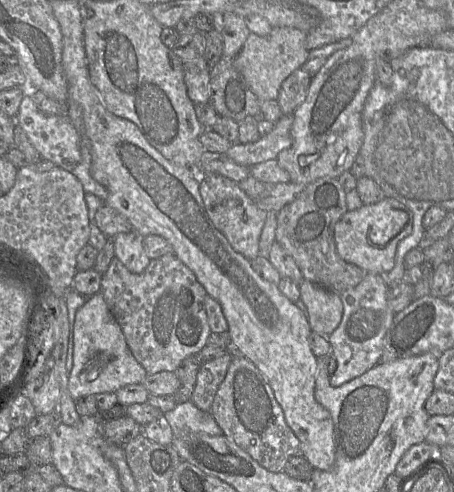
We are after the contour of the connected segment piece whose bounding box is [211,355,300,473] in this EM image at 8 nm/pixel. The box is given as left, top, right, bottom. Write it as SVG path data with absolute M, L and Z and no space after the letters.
M242 355L233 356L215 395L211 415L227 438L270 472L282 472L287 460L299 454L300 442L287 425L272 388L261 371Z

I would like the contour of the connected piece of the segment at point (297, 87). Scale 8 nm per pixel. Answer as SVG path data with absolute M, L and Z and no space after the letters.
M299 68L282 83L277 98L282 115L294 114L305 101L310 81L311 76L303 68Z

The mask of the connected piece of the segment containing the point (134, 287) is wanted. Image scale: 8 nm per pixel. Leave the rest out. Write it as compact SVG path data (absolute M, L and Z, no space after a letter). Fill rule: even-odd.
M174 253L150 260L140 274L130 272L115 256L102 275L100 292L120 325L133 356L148 375L175 372L186 358L199 354L208 343L212 331L204 307L207 292L194 273Z

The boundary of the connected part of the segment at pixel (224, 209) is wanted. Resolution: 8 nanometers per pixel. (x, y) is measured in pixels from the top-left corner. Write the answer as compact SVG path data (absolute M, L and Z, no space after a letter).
M215 173L198 174L198 176L202 200L214 226L227 238L233 249L248 260L259 256L259 240L267 212L260 209L237 182Z

